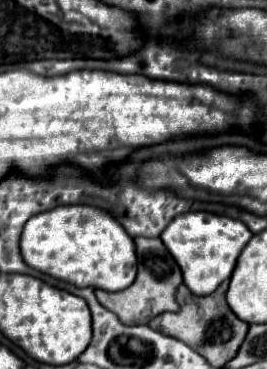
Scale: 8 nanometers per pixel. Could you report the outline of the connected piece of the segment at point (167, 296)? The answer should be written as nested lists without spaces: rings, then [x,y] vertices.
[[[135,238],[135,250],[139,256],[139,272],[135,278],[135,284],[131,288],[125,288],[123,292],[103,292],[95,290],[95,296],[101,306],[115,312],[123,324],[147,324],[153,316],[161,312],[177,312],[179,306],[175,302],[175,290],[183,282],[181,270],[175,264],[173,256],[167,252],[167,248],[161,244],[161,238]]]

